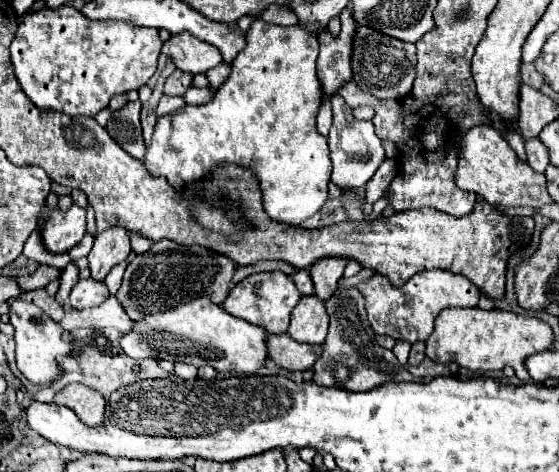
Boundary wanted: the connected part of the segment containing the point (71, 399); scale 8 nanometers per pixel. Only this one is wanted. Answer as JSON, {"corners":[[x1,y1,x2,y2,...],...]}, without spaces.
{"corners":[[68,384,54,396,54,402,74,410,76,416,92,428,100,428,104,424,106,402,100,392,86,388,84,384]]}

